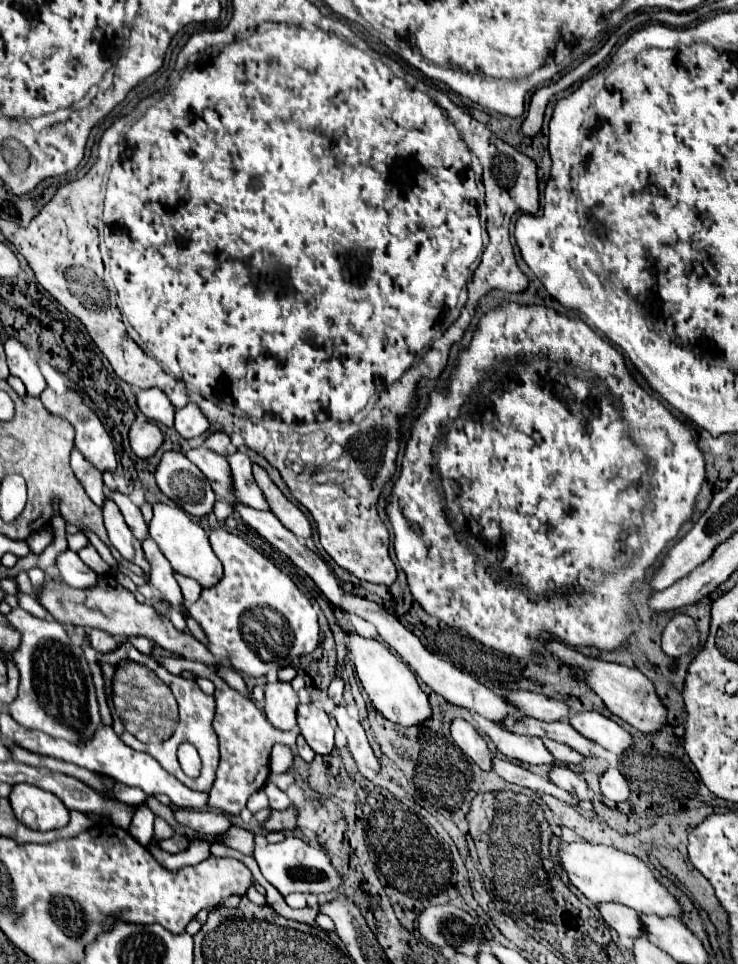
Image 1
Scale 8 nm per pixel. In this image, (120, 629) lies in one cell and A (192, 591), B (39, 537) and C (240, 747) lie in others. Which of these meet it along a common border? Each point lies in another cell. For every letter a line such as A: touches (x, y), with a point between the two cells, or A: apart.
A: apart
B: apart
C: touches (195, 660)

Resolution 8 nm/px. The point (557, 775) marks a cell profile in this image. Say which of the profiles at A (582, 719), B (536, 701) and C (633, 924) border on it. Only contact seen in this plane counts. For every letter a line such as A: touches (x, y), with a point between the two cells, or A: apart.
A: apart
B: apart
C: apart

